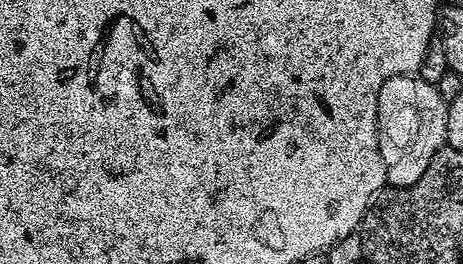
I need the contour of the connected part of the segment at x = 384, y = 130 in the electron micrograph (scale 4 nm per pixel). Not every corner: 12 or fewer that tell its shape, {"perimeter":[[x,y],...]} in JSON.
{"perimeter":[[417,75],[377,95],[388,186],[425,175],[447,139],[447,101]]}

